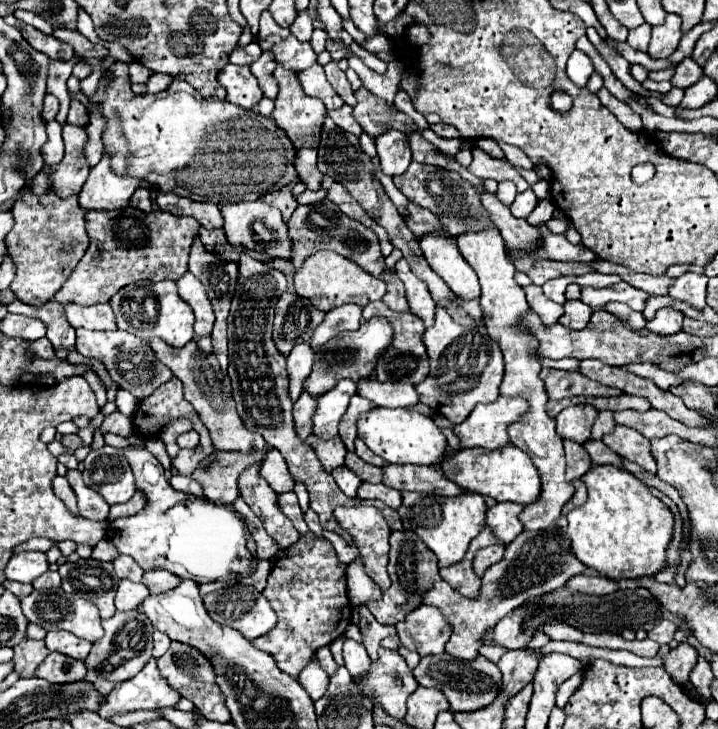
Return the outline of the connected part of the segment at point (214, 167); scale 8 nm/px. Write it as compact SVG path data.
M115 62L109 72L115 76L113 84L107 86L103 78L91 102L101 102L103 114L109 120L109 126L103 134L103 144L105 152L115 156L115 172L141 178L145 184L159 190L173 188L181 196L213 204L259 200L269 190L281 190L299 178L293 164L297 150L293 142L287 140L287 134L273 122L273 118L259 116L257 112L239 108L231 102L209 102L179 76L175 76L169 88L159 94L135 96L127 78L127 64Z

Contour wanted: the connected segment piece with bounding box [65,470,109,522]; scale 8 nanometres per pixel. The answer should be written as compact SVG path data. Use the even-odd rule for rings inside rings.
M69 470L65 476L73 488L73 492L77 494L77 504L79 504L79 512L83 518L89 520L107 520L109 518L109 504L103 500L103 496L91 488L85 486L81 472L79 470Z

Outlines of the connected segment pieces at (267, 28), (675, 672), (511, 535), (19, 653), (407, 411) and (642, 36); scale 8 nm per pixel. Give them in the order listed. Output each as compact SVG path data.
M265 10L265 12L261 14L261 28L259 28L257 38L267 38L267 36L271 36L271 34L281 36L281 38L285 38L285 36L287 36L285 28L277 26L277 22L275 22L275 20L273 20L273 16L271 16L271 12L269 12L269 10Z
M681 642L665 658L665 670L675 682L683 686L689 682L689 674L695 668L695 664L697 664L697 650L689 642Z
M499 502L487 510L485 524L491 528L493 536L499 542L511 544L523 532L523 524L517 518L521 510L523 506L513 504L513 502Z
M25 638L21 644L17 644L15 648L15 656L13 656L13 662L15 662L15 672L21 676L21 678L33 678L35 676L35 670L37 666L45 660L45 656L49 654L47 646L43 640L31 640L31 638Z
M373 408L367 416L359 418L359 438L369 446L371 452L381 456L389 464L419 464L433 466L439 464L445 450L447 440L441 428L427 416L411 410L411 408Z
M641 24L635 30L629 30L629 38L627 44L639 52L647 52L649 46L649 38L651 38L651 26L649 24Z

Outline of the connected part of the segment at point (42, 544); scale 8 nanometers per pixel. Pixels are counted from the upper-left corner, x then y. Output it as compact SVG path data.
M31 538L31 540L27 540L25 544L15 546L15 548L13 548L13 556L15 556L15 554L19 554L19 550L23 550L23 552L27 552L27 550L41 550L41 552L47 552L51 546L53 546L53 542L51 542L51 540Z

